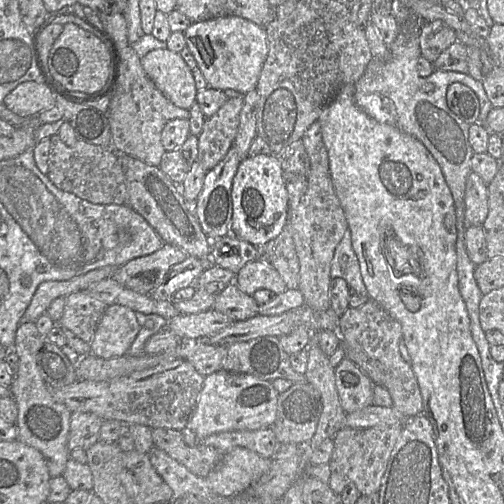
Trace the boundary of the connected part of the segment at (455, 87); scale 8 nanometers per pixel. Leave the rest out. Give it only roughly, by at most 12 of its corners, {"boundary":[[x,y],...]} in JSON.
{"boundary":[[455,82],[446,93],[448,108],[468,124],[478,121],[476,94]]}

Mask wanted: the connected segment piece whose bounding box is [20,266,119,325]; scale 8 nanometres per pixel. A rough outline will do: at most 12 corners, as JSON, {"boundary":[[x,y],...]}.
{"boundary":[[105,266],[66,281],[45,281],[35,291],[20,325],[35,322],[58,297],[112,278]]}

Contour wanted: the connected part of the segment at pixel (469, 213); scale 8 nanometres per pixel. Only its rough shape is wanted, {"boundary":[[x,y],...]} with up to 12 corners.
{"boundary":[[474,172],[466,180],[467,228],[488,214],[487,185]]}

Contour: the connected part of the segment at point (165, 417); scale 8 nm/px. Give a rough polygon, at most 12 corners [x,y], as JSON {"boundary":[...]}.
{"boundary":[[176,358],[108,381],[50,387],[69,449],[104,420],[184,430],[204,378]]}

